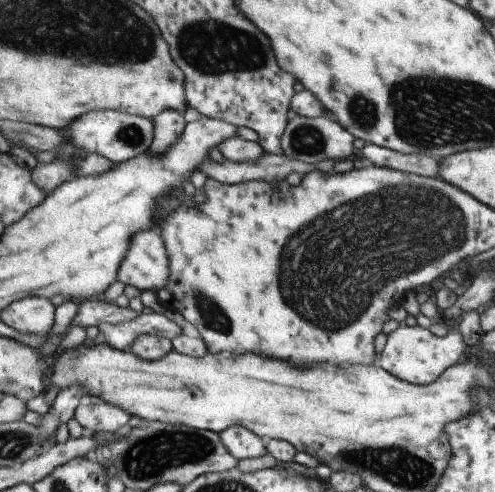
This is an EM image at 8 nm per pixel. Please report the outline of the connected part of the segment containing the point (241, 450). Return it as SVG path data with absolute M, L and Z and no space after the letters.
M230 426L219 433L219 436L230 454L238 460L262 458L269 454L266 450L265 439L246 427Z

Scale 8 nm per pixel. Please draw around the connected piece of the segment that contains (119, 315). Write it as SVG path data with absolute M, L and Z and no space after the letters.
M86 299L81 302L78 314L72 320L72 324L78 324L82 328L98 327L101 323L108 323L112 326L124 324L124 322L132 322L140 316L139 312L130 309L130 307L122 308L111 301Z

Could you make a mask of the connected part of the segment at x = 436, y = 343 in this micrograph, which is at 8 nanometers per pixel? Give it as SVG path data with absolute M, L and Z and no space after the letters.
M400 323L396 330L387 335L386 345L378 355L377 363L404 382L424 385L434 382L438 376L442 375L442 372L455 365L462 358L464 350L466 350L464 336L457 330L450 330L448 336L440 338L432 334L431 329Z

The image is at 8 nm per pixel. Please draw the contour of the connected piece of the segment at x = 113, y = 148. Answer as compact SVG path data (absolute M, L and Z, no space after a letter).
M100 110L88 112L80 118L66 124L64 132L58 132L64 138L72 138L73 146L80 150L90 150L90 152L100 152L106 156L110 162L124 162L130 160L134 154L140 154L148 150L152 136L154 136L154 122L151 118L143 116L132 116L126 112L116 112L113 110Z

